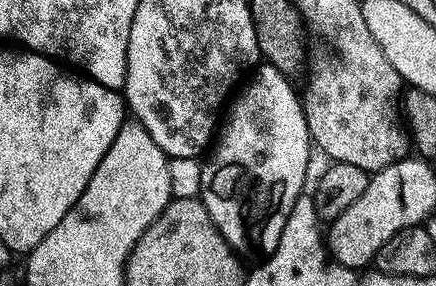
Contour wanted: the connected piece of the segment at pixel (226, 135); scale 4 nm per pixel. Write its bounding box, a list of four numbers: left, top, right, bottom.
[199,64,311,260]

